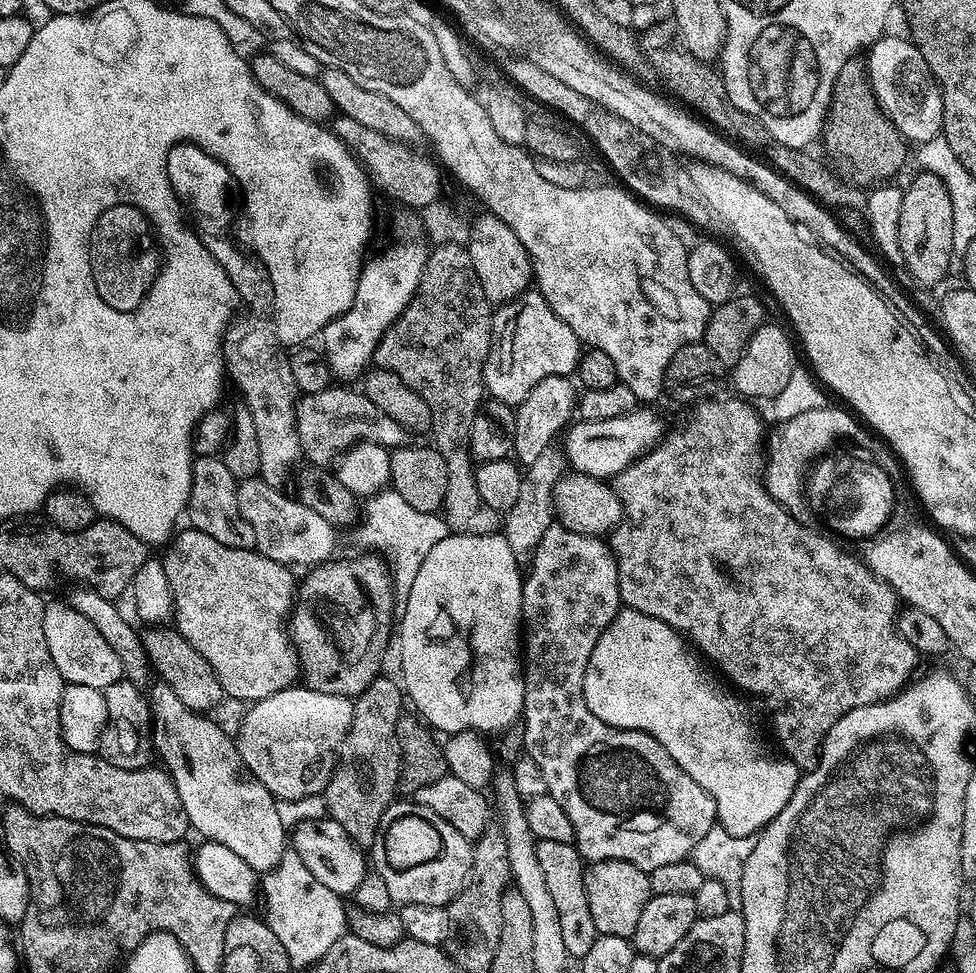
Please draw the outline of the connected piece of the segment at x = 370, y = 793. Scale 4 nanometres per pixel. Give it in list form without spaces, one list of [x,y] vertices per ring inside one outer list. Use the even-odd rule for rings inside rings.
[[[387,674],[377,676],[366,690],[354,700],[352,725],[340,743],[336,769],[328,779],[322,801],[328,807],[327,815],[346,830],[346,834],[361,850],[371,849],[377,843],[378,822],[382,814],[394,803],[400,770],[400,743],[395,726],[406,708],[406,696],[401,685]]]

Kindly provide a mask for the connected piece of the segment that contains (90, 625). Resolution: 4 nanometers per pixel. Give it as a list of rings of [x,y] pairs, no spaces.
[[[71,603],[44,606],[44,633],[46,646],[50,646],[50,658],[54,658],[54,666],[58,666],[58,674],[69,684],[78,686],[94,686],[104,689],[114,686],[114,682],[125,679],[122,662],[114,650],[110,650],[106,638],[98,634],[94,622],[72,608]]]

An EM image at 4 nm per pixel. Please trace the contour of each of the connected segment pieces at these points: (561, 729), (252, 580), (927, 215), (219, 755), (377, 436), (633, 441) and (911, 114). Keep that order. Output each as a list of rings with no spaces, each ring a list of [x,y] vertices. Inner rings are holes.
[[[556,522],[546,530],[546,534],[543,534],[542,540],[538,542],[535,551],[530,556],[530,562],[532,562],[532,569],[529,572],[527,570],[523,577],[524,710],[522,719],[525,724],[525,749],[527,755],[532,756],[534,762],[538,762],[538,766],[542,766],[542,778],[546,778],[546,786],[548,787],[547,795],[553,796],[558,802],[558,806],[562,806],[562,810],[566,810],[566,818],[570,818],[570,826],[574,826],[574,834],[576,835],[574,843],[585,861],[625,860],[634,866],[638,866],[643,872],[649,873],[658,870],[658,866],[667,866],[669,862],[689,859],[695,847],[698,846],[702,838],[706,837],[706,832],[717,823],[716,807],[710,798],[710,794],[706,794],[706,790],[702,790],[702,786],[698,786],[698,782],[694,782],[694,778],[690,778],[690,774],[686,774],[686,770],[682,770],[682,766],[678,766],[678,762],[674,762],[674,758],[670,758],[670,754],[666,754],[664,747],[653,736],[638,730],[626,730],[625,728],[610,726],[606,722],[602,722],[602,718],[590,714],[590,706],[586,706],[584,671],[590,662],[590,654],[594,654],[594,646],[598,642],[598,638],[622,607],[620,591],[618,590],[618,570],[615,560],[610,555],[609,545],[601,537],[574,534],[574,530],[566,530],[560,523]]]
[[[191,526],[185,529],[171,537],[166,548],[168,553],[162,556],[172,591],[176,631],[210,662],[225,697],[255,702],[270,698],[270,694],[278,694],[283,688],[293,687],[298,680],[298,665],[289,633],[285,631],[286,617],[294,603],[293,569],[250,548],[222,546],[222,542],[210,538],[210,534],[202,534]]]
[[[917,171],[912,180],[912,189],[909,187],[902,198],[902,215],[898,218],[898,246],[902,250],[903,271],[906,270],[917,280],[921,289],[935,289],[935,284],[948,272],[952,264],[955,244],[953,237],[953,207],[950,206],[950,196],[941,178],[926,171]]]
[[[164,683],[150,692],[153,747],[175,782],[193,831],[233,850],[257,873],[276,868],[288,842],[276,798],[254,778],[238,754],[235,739],[211,717],[192,712]]]
[[[329,386],[313,396],[301,395],[296,401],[296,429],[300,451],[305,461],[309,460],[320,468],[326,467],[327,464],[335,465],[355,444],[381,444],[383,448],[395,450],[405,443],[406,429],[403,425],[390,418],[390,414],[382,414],[382,410],[378,410],[378,406],[374,406],[374,402],[370,402],[370,398],[365,396],[363,391],[347,392],[344,388],[347,387]]]
[[[637,406],[630,414],[622,414],[622,418],[606,418],[606,422],[580,420],[573,423],[562,436],[569,469],[587,476],[597,476],[602,481],[615,478],[661,437],[660,420],[648,408],[651,407]]]
[[[883,35],[872,45],[876,55],[866,58],[868,76],[875,89],[880,108],[907,141],[923,144],[939,137],[942,128],[942,98],[940,86],[933,76],[932,68],[922,58],[916,45],[907,37]],[[889,80],[886,90],[886,82]]]

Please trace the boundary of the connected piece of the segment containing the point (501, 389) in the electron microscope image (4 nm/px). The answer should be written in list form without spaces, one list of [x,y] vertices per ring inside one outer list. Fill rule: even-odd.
[[[529,290],[523,292],[521,296],[499,305],[492,313],[492,348],[488,352],[488,357],[484,363],[484,387],[487,395],[494,400],[501,400],[503,404],[519,406],[542,382],[542,378],[551,376],[571,377],[576,371],[576,363],[582,355],[582,345],[580,339],[550,310],[546,298],[542,298],[539,290]]]

